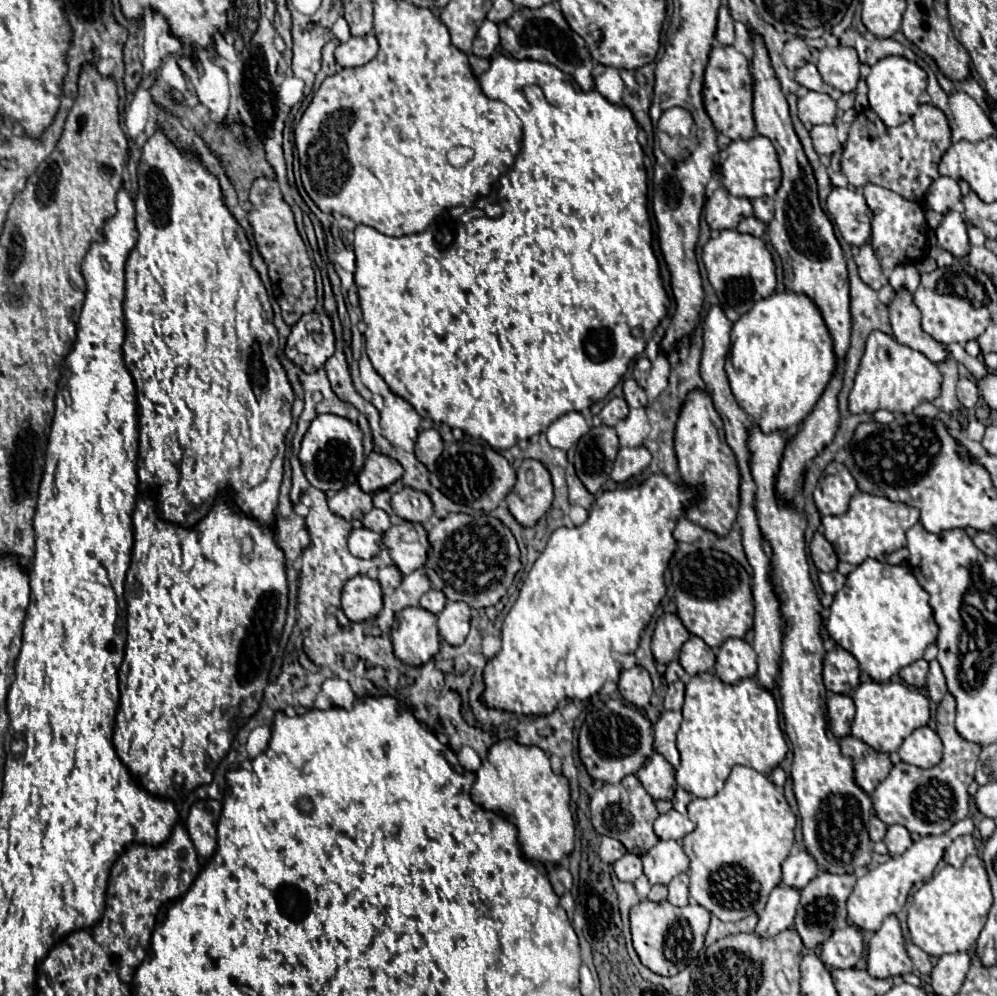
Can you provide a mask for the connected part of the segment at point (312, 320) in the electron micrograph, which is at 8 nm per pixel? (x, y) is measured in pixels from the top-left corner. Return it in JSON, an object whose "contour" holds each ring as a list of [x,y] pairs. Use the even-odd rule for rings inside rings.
{"contour":[[[317,312],[303,316],[291,328],[285,352],[291,362],[307,374],[323,368],[335,352],[335,338],[329,316]]]}

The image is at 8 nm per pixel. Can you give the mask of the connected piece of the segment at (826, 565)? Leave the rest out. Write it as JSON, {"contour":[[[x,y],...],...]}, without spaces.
{"contour":[[[815,532],[811,544],[809,544],[809,550],[811,550],[811,558],[813,558],[813,564],[817,566],[817,570],[821,572],[833,572],[837,570],[837,554],[833,550],[833,546],[825,540],[823,534]]]}

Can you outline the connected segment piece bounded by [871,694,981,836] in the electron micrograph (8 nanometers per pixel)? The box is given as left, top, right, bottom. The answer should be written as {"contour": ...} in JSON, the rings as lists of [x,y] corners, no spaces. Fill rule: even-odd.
{"contour":[[[945,694],[943,702],[937,708],[937,734],[943,742],[943,760],[929,768],[921,770],[905,762],[897,762],[887,778],[871,792],[873,808],[879,820],[887,826],[901,824],[909,832],[919,836],[941,836],[957,820],[967,818],[969,814],[969,792],[967,786],[975,778],[975,764],[981,748],[963,740],[955,730],[955,700],[951,694]]]}

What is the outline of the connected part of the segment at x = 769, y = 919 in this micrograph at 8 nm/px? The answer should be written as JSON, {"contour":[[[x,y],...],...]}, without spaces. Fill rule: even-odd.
{"contour":[[[783,884],[777,886],[769,896],[767,906],[759,914],[755,934],[763,936],[763,938],[771,938],[771,936],[787,930],[793,924],[797,904],[799,904],[799,890],[787,888]]]}

